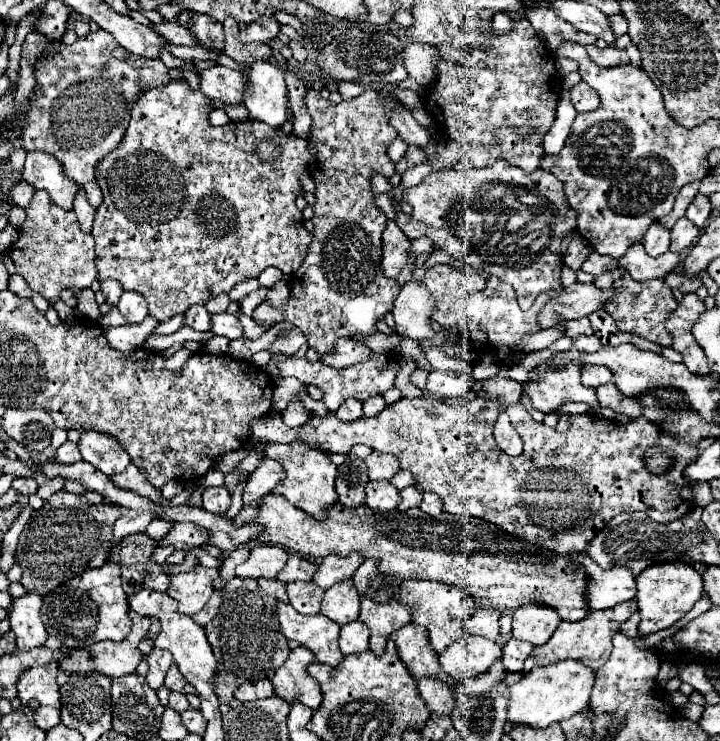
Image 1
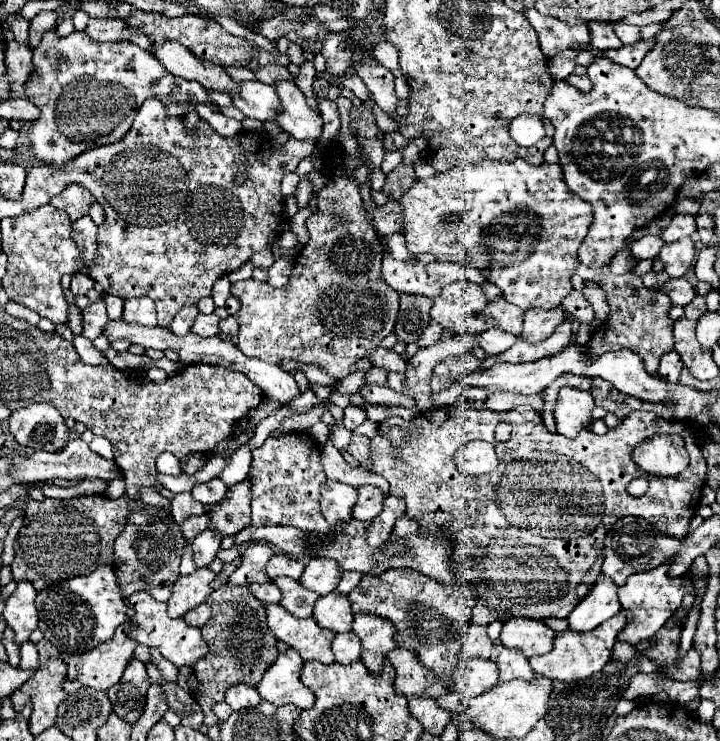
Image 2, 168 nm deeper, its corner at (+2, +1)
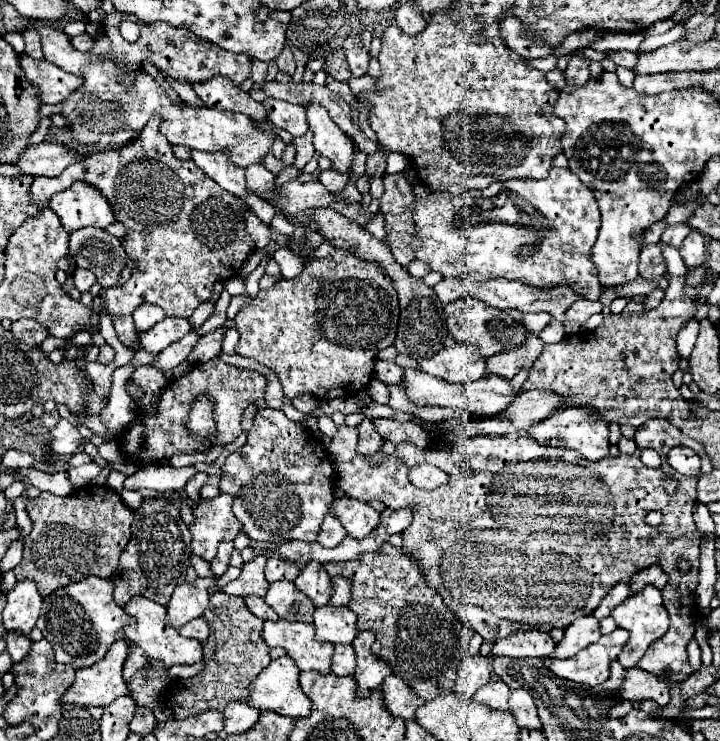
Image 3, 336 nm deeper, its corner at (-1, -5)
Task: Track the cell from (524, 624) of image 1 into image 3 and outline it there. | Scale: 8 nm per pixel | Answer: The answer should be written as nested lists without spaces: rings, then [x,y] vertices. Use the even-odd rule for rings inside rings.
[[[526,630],[526,632],[512,632],[510,636],[496,640],[492,648],[492,656],[510,656],[510,658],[546,658],[554,652],[556,644],[550,634],[540,630]]]

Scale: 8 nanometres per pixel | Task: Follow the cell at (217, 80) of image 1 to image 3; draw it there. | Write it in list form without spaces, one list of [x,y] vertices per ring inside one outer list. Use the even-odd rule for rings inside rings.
[[[266,98],[262,102],[262,106],[268,112],[268,122],[290,132],[292,136],[302,136],[308,130],[308,122],[306,122],[306,112],[302,106],[296,104],[286,104],[284,100],[274,100],[274,98]]]

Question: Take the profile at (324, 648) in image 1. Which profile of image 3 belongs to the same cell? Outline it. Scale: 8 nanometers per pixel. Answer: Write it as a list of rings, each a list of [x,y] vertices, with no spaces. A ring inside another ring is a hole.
[[[282,618],[276,622],[266,620],[262,638],[268,646],[282,646],[300,670],[314,670],[320,674],[330,672],[334,644],[316,640],[312,624],[286,622]]]

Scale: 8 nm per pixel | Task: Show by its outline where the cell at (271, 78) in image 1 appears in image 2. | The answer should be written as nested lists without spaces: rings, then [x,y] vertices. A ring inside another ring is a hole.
[[[279,82],[275,90],[283,100],[283,114],[273,122],[297,140],[317,140],[323,132],[323,118],[305,102],[305,94],[293,82]]]

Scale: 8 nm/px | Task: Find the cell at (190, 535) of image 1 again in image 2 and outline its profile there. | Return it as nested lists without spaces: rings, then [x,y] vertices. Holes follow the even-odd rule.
[[[205,530],[193,540],[191,548],[195,554],[197,568],[209,566],[217,558],[217,552],[221,548],[221,540],[223,540],[223,534],[219,534],[217,530]]]

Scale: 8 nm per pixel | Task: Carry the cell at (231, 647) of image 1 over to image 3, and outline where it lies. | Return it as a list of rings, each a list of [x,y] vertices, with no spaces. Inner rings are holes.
[[[214,592],[204,612],[210,624],[210,636],[204,644],[204,670],[188,680],[170,682],[162,702],[178,720],[198,716],[206,710],[222,712],[230,700],[246,700],[252,680],[270,664],[270,646],[262,640],[262,618],[256,618],[244,604],[244,598]]]

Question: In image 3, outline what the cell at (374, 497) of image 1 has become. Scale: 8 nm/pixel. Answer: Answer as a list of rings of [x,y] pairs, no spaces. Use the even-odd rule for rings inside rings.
[[[352,496],[334,500],[330,508],[338,516],[338,520],[344,524],[348,534],[358,540],[368,536],[380,524],[380,514],[370,504]]]

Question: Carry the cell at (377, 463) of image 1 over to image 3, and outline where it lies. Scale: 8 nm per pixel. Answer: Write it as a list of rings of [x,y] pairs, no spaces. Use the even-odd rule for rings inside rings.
[[[340,426],[338,434],[332,438],[332,444],[328,448],[328,454],[332,462],[350,462],[358,456],[358,430]]]

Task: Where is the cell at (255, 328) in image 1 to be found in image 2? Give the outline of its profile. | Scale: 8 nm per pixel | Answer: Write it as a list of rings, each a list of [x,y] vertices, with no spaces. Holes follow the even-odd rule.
[[[227,316],[225,320],[219,322],[219,334],[227,334],[227,336],[235,336],[239,332],[237,328],[237,316]]]

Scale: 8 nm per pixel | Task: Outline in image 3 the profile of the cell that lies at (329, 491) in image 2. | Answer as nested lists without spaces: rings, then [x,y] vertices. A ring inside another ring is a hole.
[[[328,510],[328,514],[324,516],[324,522],[322,522],[322,528],[320,528],[320,534],[316,538],[318,544],[326,546],[326,548],[332,548],[332,546],[338,546],[346,536],[346,530],[342,528],[342,522],[334,516],[334,512]]]

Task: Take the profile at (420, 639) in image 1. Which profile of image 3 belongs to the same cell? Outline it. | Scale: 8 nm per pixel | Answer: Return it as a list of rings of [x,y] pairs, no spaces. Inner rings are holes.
[[[390,674],[384,680],[382,690],[386,696],[386,708],[398,718],[412,720],[416,708],[420,708],[424,704],[424,700],[420,696],[414,696],[414,690],[400,676]]]

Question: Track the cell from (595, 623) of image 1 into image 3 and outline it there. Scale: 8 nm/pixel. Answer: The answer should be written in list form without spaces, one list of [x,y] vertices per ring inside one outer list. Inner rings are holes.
[[[618,628],[612,634],[602,636],[596,644],[582,648],[572,658],[546,658],[544,666],[558,678],[584,686],[596,686],[608,680],[608,664],[618,658],[628,636],[630,634],[626,630]]]

